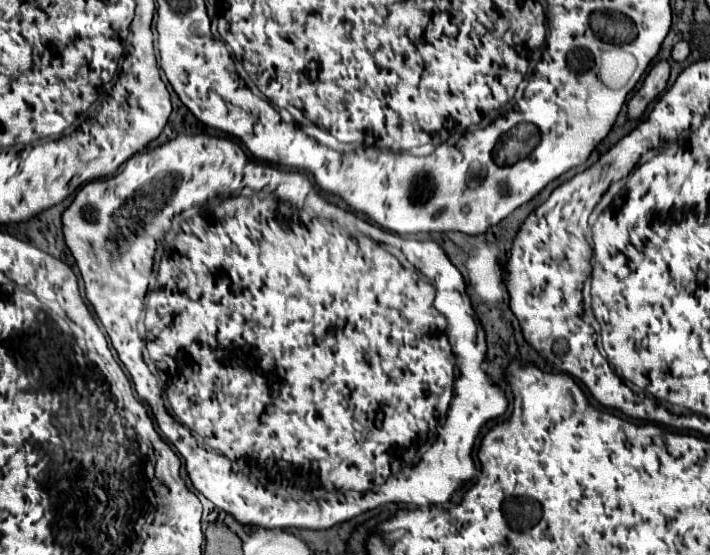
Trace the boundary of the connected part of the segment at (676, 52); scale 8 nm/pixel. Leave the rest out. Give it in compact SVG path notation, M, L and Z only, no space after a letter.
M680 40L680 42L674 44L674 48L672 48L672 58L674 60L682 62L682 60L686 60L688 54L690 54L690 44L686 40Z

